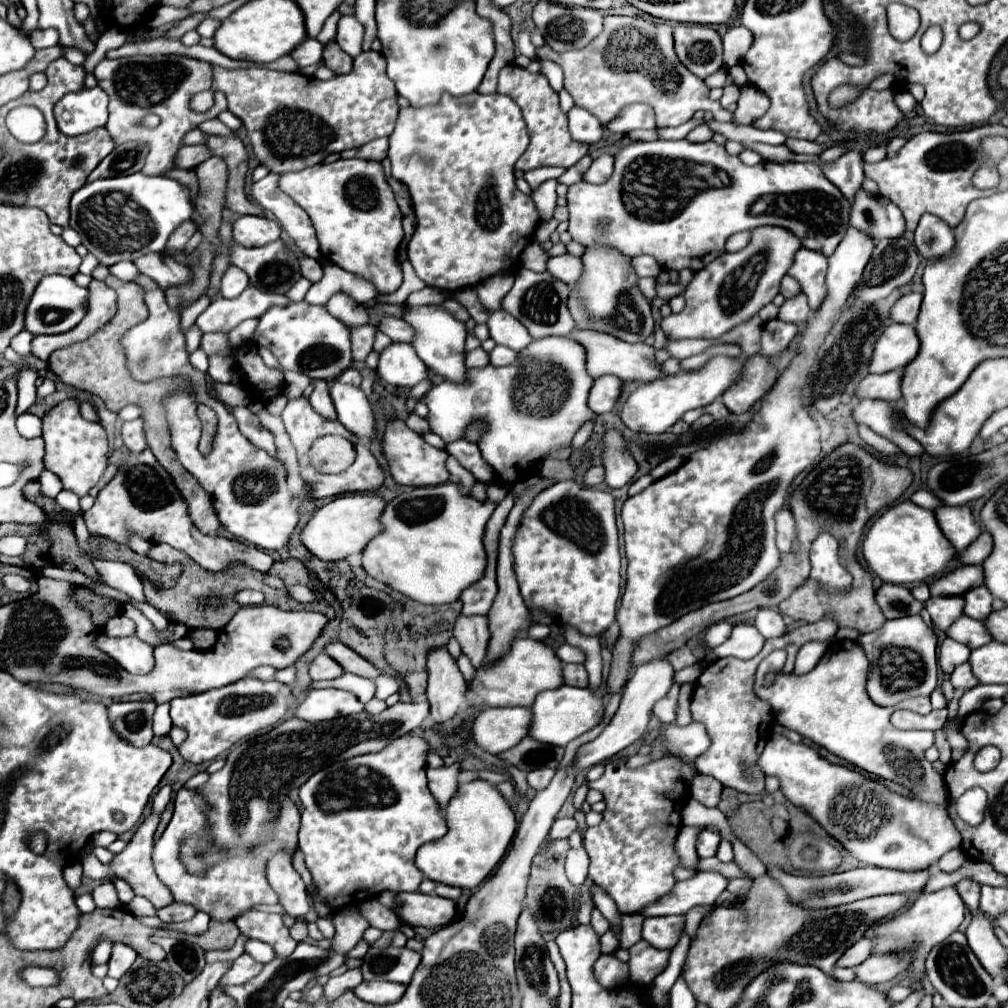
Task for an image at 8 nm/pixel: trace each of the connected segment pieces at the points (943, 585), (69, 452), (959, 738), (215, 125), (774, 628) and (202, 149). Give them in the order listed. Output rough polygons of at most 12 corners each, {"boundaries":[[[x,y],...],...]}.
{"boundaries":[[[961,565],[929,583],[933,597],[983,585],[981,565]],[[65,399],[43,417],[45,469],[83,497],[109,465],[105,429]],[[948,718],[942,728],[952,750],[967,750],[967,740]],[[219,119],[205,121],[199,127],[207,135],[235,137]],[[759,609],[753,625],[763,637],[779,637],[787,627],[775,609]],[[205,145],[183,146],[175,164],[194,169],[211,156]]]}

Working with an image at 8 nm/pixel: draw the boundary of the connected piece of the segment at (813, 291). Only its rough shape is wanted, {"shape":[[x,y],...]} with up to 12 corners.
{"shape":[[803,247],[787,273],[811,311],[825,301],[827,257]]}

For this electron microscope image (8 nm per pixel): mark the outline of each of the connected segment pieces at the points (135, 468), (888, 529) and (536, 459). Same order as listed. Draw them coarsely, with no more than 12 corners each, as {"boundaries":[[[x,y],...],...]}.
{"boundaries":[[[153,453],[131,455],[83,513],[125,543],[133,529],[211,573],[267,573],[263,549],[203,535]],[[885,509],[861,543],[867,567],[897,585],[939,577],[955,557],[935,513]],[[569,337],[507,367],[469,369],[425,395],[445,443],[477,443],[503,483],[523,481],[597,415]]]}

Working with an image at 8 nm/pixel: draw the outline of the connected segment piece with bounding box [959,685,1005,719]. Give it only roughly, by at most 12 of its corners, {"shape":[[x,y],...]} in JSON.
{"shape":[[977,685],[959,699],[959,717],[1003,697],[1003,685]]}

